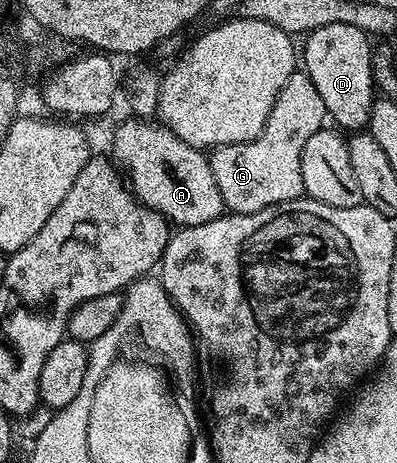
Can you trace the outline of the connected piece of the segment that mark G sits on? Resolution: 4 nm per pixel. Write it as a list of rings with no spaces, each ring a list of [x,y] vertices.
[[[294,71],[283,83],[283,91],[271,107],[271,115],[263,131],[253,141],[238,145],[222,145],[212,150],[209,166],[219,183],[226,210],[234,213],[254,213],[284,201],[296,201],[305,192],[301,170],[301,148],[326,124],[327,114],[315,83],[304,71]]]

